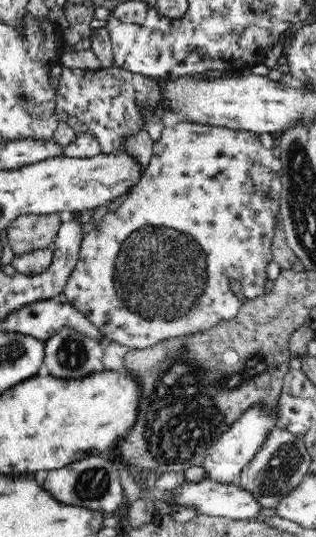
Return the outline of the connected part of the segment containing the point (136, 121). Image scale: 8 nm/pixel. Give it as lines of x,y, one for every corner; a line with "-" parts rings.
65,68
59,78
57,117
61,118
77,134
91,135
100,146
101,155
117,155
125,152
127,141
133,139
139,130
147,127
147,115
163,119
165,88
159,80
142,74
135,74
123,68
101,68
97,70

